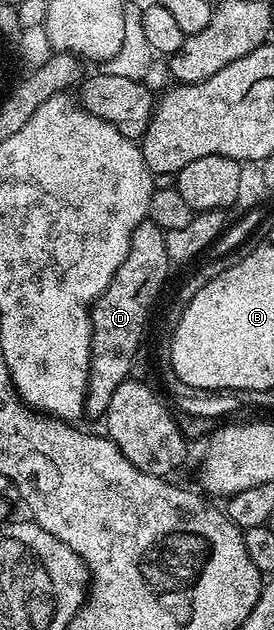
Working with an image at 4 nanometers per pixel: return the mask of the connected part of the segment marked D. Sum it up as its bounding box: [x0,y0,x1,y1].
[85,219,171,418]

